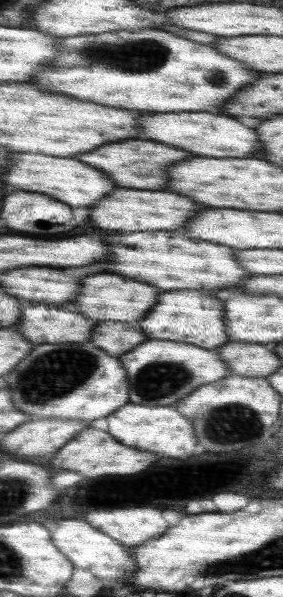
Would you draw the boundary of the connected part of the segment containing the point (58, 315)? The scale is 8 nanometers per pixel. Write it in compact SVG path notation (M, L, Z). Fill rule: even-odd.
M35 304L23 310L18 324L17 330L33 340L33 344L89 341L97 326L88 316L51 304Z

